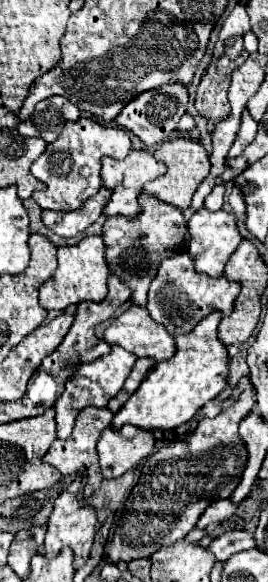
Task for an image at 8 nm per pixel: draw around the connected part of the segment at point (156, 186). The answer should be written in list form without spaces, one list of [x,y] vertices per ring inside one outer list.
[[[178,137],[178,139],[164,141],[162,145],[158,145],[156,151],[154,151],[154,157],[158,161],[164,161],[168,165],[168,171],[162,177],[156,177],[154,181],[146,183],[144,185],[144,193],[150,193],[150,195],[154,195],[154,197],[158,197],[158,199],[162,199],[162,201],[166,201],[166,203],[182,209],[182,211],[188,209],[196,187],[210,173],[210,161],[208,161],[206,149],[202,147],[202,143],[198,143],[194,139]]]

